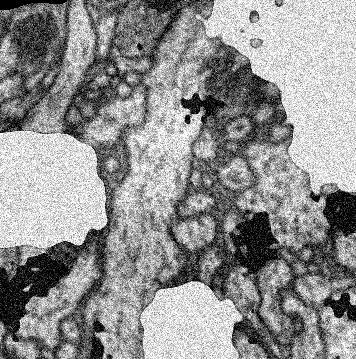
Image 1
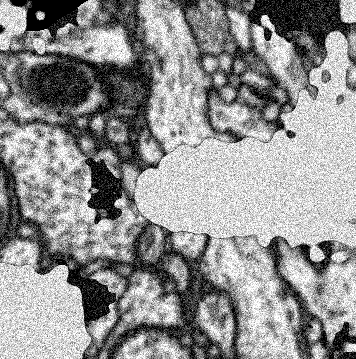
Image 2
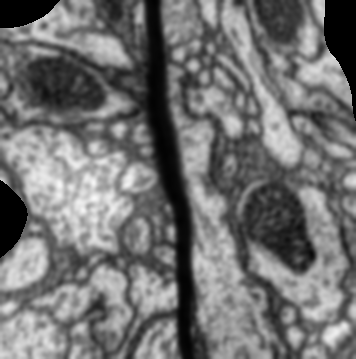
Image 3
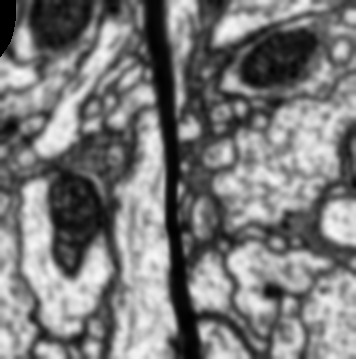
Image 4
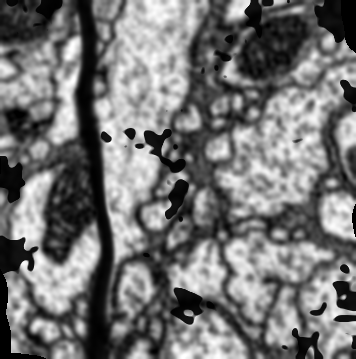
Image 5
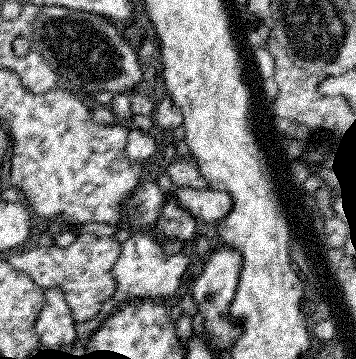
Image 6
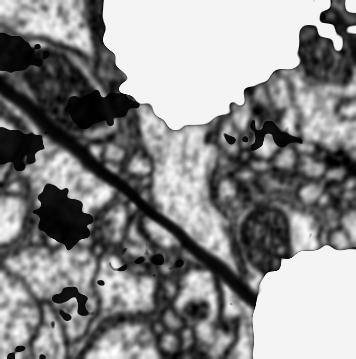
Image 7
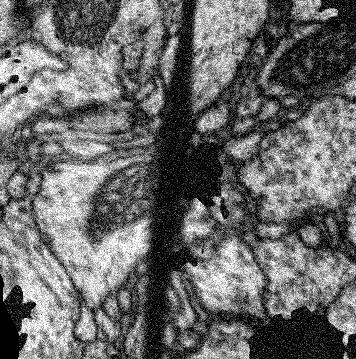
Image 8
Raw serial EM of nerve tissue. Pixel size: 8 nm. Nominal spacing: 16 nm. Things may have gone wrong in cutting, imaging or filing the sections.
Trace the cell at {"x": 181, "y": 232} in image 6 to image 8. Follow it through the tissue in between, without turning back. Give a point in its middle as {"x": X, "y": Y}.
{"x": 196, "y": 222}

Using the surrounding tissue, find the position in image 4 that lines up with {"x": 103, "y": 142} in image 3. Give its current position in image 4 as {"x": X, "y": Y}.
{"x": 253, "y": 117}

